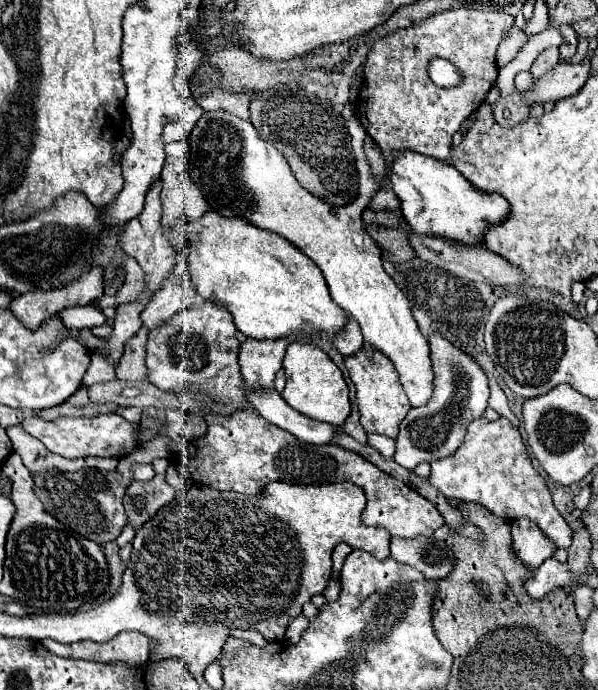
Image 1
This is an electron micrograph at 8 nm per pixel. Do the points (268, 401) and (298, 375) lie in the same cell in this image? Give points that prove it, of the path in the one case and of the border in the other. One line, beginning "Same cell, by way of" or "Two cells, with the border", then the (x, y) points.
Two cells, with the border (281, 393), (283, 400), (291, 408), (297, 410), (297, 412), (313, 420), (326, 422), (339, 428)

